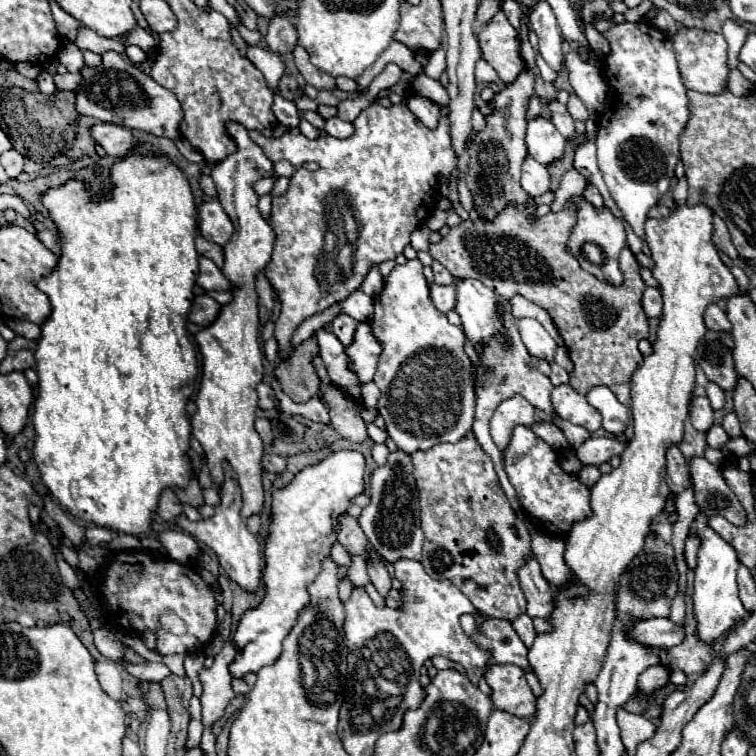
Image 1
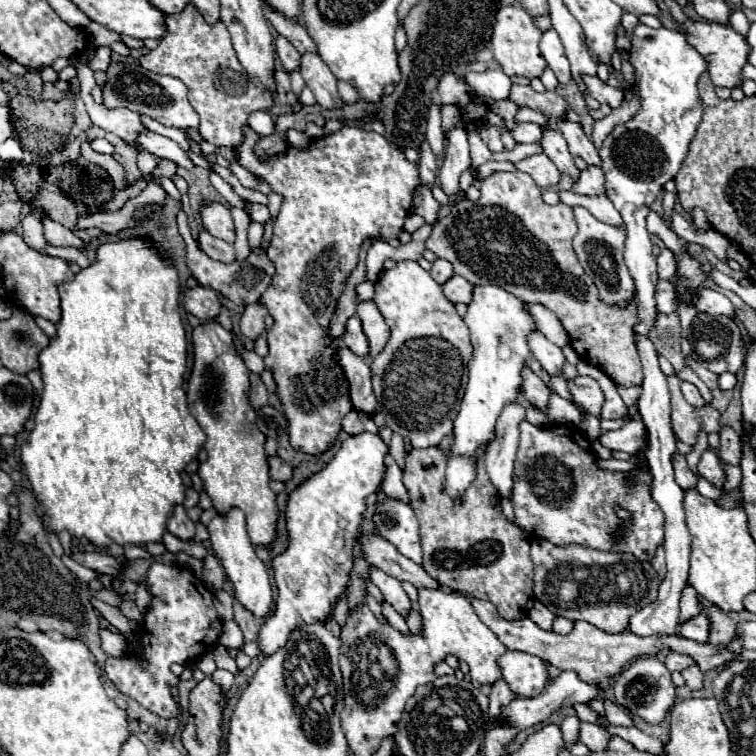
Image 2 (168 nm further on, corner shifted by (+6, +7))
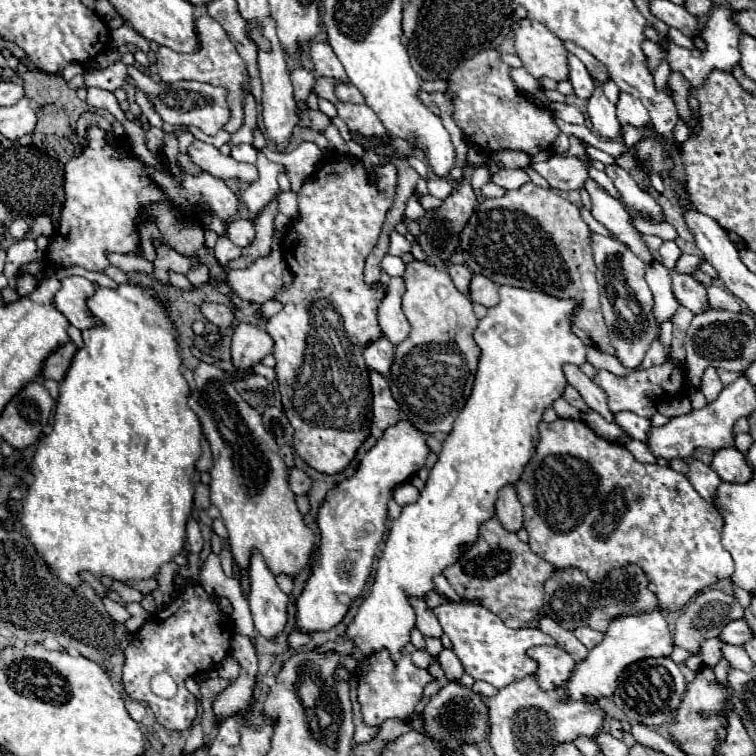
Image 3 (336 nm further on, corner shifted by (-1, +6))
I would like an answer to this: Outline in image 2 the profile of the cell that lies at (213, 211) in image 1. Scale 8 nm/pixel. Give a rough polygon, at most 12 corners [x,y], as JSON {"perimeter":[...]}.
{"perimeter":[[203,205],[203,227],[213,237],[235,241],[229,207]]}

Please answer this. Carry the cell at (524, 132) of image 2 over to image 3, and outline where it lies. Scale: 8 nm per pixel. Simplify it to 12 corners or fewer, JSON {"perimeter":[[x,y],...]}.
{"perimeter":[[496,50],[448,78],[470,146],[530,156],[560,134]]}

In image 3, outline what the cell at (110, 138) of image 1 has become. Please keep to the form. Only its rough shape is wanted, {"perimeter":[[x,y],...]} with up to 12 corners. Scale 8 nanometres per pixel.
{"perimeter":[[212,144],[188,146],[192,164],[216,178],[258,180],[254,164],[222,156]]}

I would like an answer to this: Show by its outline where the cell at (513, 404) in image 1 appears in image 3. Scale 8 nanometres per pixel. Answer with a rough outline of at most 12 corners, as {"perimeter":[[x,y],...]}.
{"perimeter":[[504,486],[496,514],[510,532],[522,528],[522,504],[516,486]]}

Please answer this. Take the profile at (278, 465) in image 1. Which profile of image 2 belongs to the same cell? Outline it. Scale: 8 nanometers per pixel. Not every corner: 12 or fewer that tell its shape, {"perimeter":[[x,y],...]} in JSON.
{"perimeter":[[279,457],[269,459],[271,479],[287,483],[293,469]]}

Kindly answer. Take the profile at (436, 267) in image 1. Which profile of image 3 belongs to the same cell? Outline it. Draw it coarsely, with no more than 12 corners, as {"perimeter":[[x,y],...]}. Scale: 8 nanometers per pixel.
{"perimeter":[[450,264],[450,274],[454,286],[468,294],[468,284],[472,270],[464,264]]}

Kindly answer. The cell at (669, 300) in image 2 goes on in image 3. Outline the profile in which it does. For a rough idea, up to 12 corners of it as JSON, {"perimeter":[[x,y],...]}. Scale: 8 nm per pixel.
{"perimeter":[[672,272],[672,292],[694,314],[708,306],[706,288]]}

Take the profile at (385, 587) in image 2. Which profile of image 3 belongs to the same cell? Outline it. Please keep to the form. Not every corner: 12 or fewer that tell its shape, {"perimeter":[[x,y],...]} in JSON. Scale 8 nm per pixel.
{"perimeter":[[412,598],[416,628],[424,636],[442,636],[442,628],[424,600]]}

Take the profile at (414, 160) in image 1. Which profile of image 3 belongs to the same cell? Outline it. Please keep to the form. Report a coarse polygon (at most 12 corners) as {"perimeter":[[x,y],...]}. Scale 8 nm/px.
{"perimeter":[[330,154],[298,192],[268,320],[294,450],[370,434],[364,260],[396,166]]}

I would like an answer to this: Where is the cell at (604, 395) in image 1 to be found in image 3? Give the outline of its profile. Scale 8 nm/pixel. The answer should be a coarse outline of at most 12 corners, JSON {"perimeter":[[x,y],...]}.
{"perimeter":[[632,412],[614,414],[614,422],[634,440],[646,440],[650,420]]}

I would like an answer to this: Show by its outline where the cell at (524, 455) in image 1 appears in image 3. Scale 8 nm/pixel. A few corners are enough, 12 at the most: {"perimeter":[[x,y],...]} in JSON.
{"perimeter":[[582,420],[540,422],[528,546],[660,608],[732,576],[722,516]]}

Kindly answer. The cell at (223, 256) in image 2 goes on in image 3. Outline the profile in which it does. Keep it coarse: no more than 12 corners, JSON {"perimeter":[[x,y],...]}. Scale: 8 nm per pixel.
{"perimeter":[[226,236],[214,246],[218,266],[240,258],[240,248]]}

